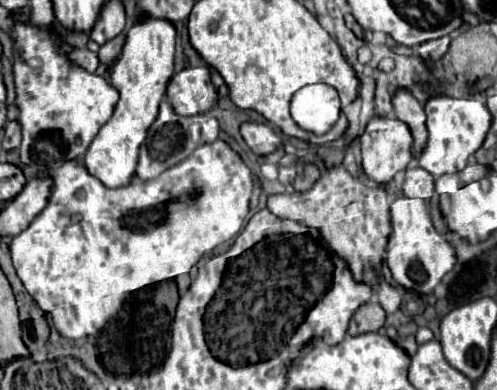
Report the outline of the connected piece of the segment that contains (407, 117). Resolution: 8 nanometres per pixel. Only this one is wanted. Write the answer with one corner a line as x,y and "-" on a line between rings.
396,88
392,94
392,108
394,108
394,116
398,120
402,120
404,124
408,124
408,128
414,136
414,156
418,156
428,138
426,124
424,124
426,114
424,114
422,104
410,94
410,90

